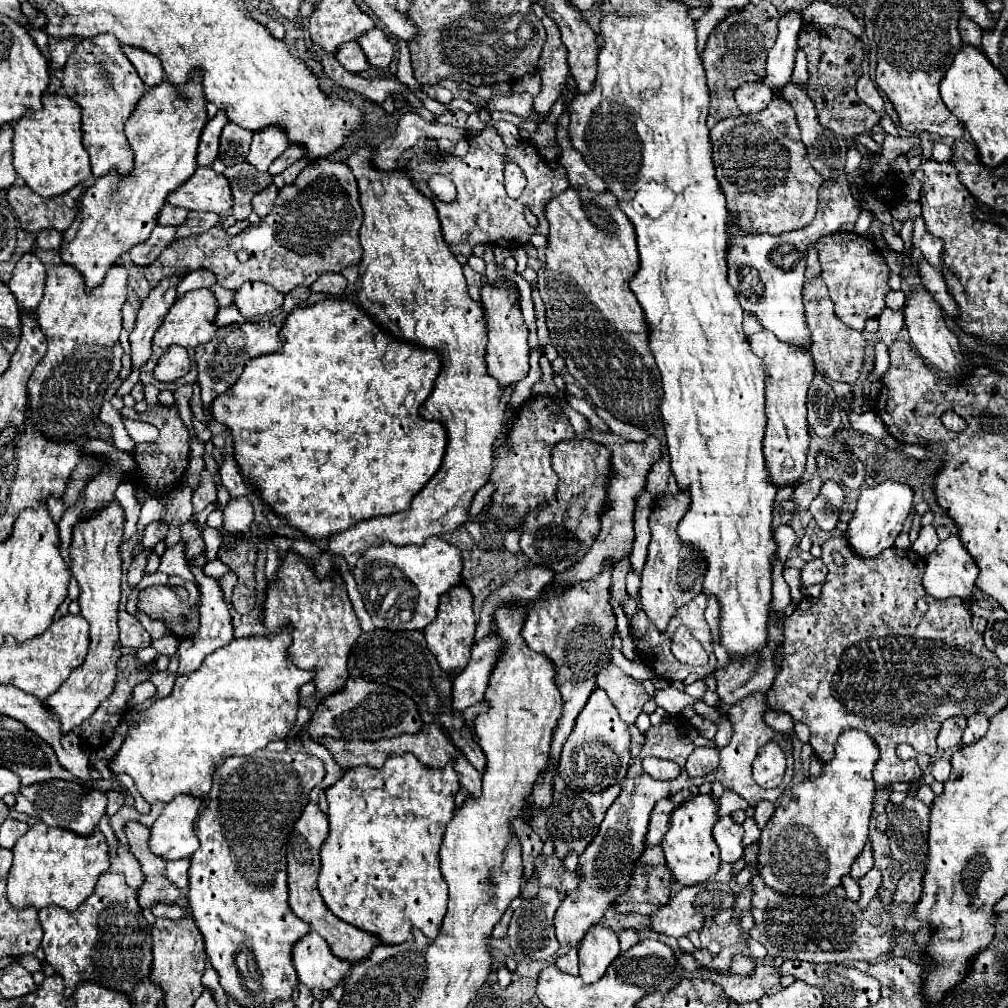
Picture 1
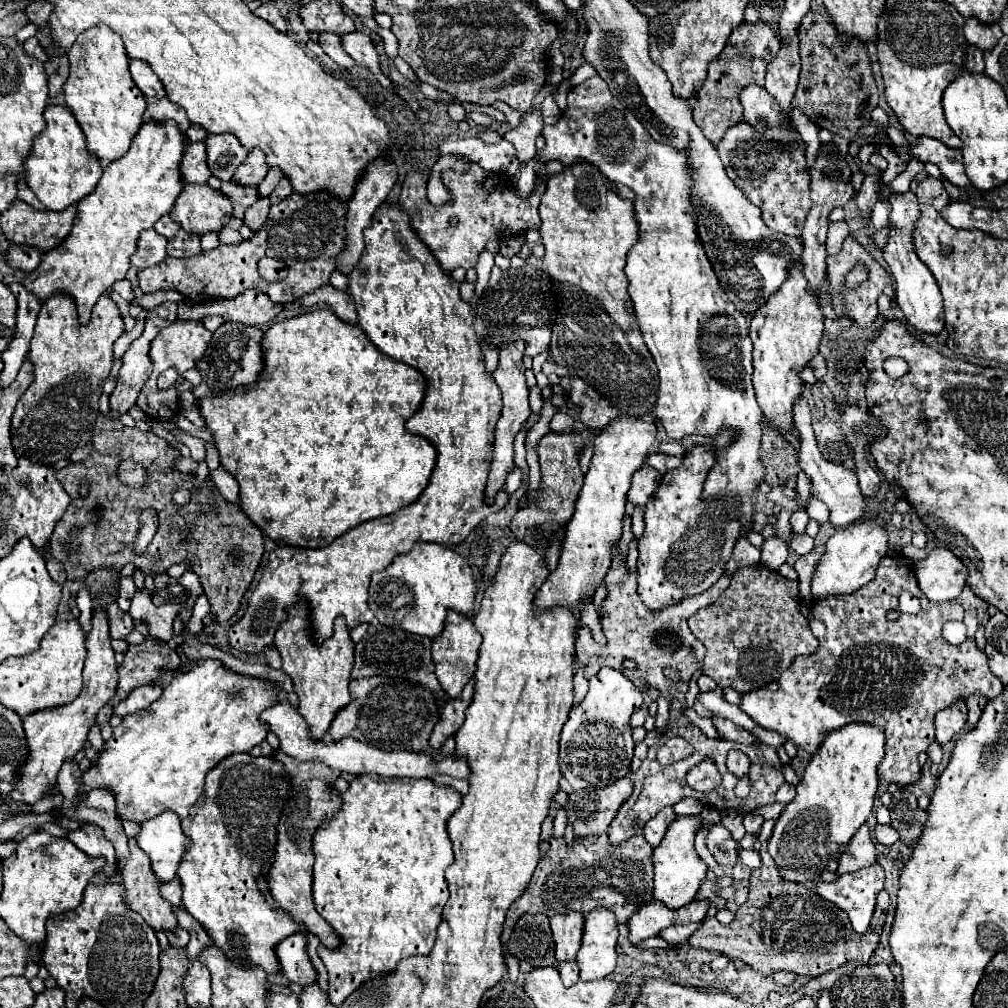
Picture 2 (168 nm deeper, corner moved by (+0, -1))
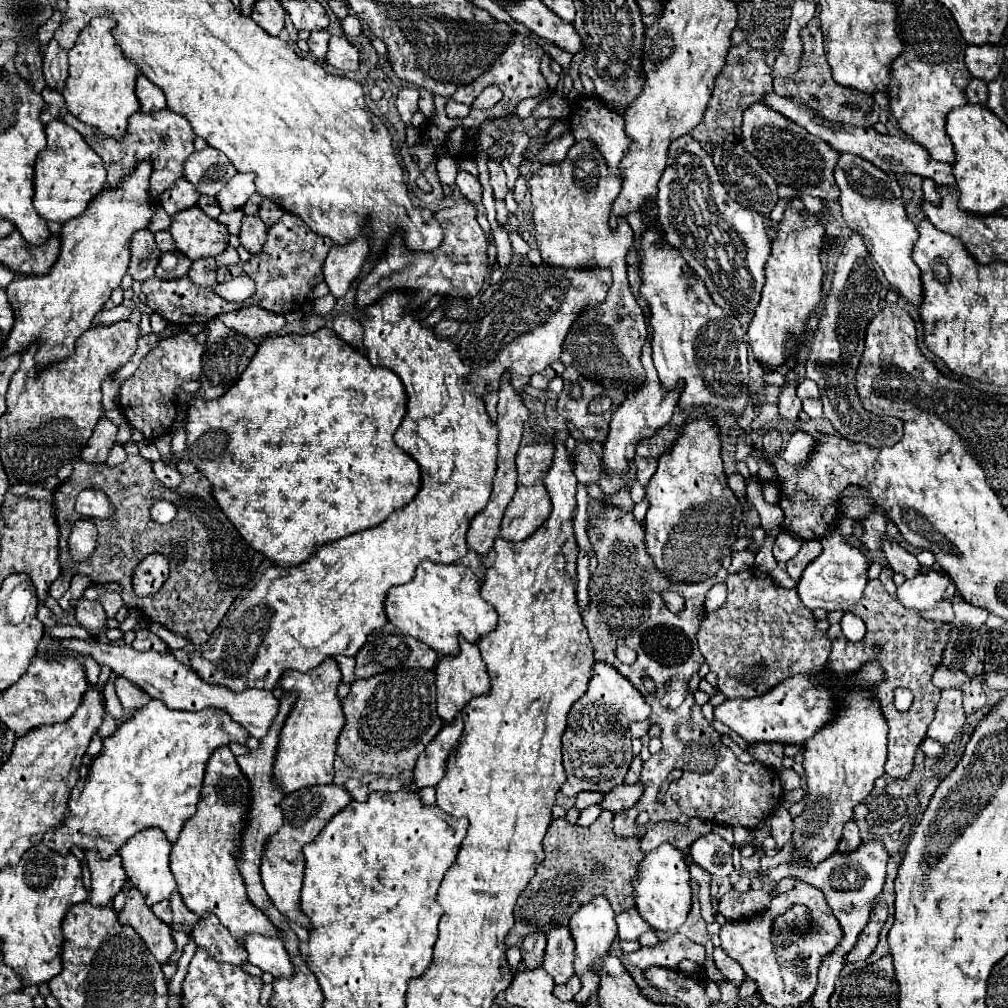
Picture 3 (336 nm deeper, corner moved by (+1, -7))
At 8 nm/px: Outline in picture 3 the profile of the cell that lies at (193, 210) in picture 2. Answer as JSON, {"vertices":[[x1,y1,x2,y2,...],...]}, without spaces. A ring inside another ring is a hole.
{"vertices":[[199,205,171,215,169,231,175,239,177,251,193,261,201,257,217,257,227,247,229,237,227,227,205,215]]}

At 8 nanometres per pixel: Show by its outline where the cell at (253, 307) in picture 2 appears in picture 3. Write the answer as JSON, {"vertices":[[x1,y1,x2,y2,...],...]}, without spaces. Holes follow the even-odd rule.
{"vertices":[[247,305,239,311,233,313,225,313,217,317,219,321,223,321,229,329,243,333,245,337,259,341,257,337,265,337,271,333,277,333,283,325,285,325,285,317,271,313,271,311,263,311,263,307,255,307,255,305]]}

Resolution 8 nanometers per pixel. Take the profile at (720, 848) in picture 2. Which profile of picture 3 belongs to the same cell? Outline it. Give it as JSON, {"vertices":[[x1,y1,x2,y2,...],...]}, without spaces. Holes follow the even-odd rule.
{"vertices":[[707,833,691,845,691,857,713,877,727,877,733,871,731,849,733,847,719,835]]}

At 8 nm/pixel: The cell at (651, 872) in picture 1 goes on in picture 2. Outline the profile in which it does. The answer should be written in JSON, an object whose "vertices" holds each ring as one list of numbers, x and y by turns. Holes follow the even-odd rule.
{"vertices":[[606,833,596,837,574,837,572,845,568,845,564,837,540,841,540,863,526,893,516,899,506,915,502,943,508,943,516,921,524,913,544,913,552,917,564,911,588,913,596,907,608,907,618,917,618,923,626,923,640,905,652,901,652,849,654,847,648,845,642,835,634,835,618,847,612,847]]}

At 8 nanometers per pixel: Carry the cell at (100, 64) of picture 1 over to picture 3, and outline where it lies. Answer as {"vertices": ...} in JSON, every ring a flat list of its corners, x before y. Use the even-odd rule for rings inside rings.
{"vertices":[[95,17,89,27,85,27,69,51,69,77,63,87,63,97,67,111,85,125,93,125,101,135,123,139,127,135,129,117,139,111,139,101,135,97,135,79,139,69,129,63,121,47,111,35,115,21,109,17]]}

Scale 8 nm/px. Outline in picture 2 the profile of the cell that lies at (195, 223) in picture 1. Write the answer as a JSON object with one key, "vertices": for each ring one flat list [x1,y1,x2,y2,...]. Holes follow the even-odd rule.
{"vertices":[[180,229,170,241,168,241,168,257,194,257,200,251,200,237,190,235,188,231]]}

